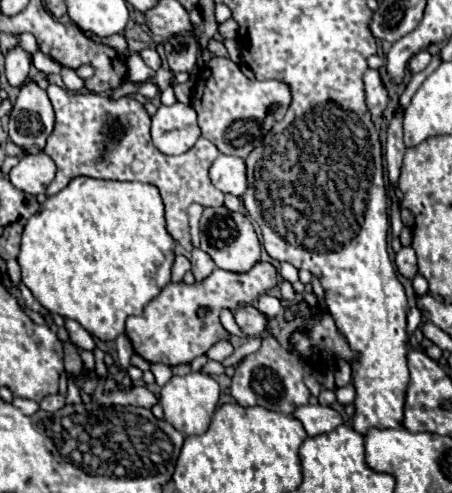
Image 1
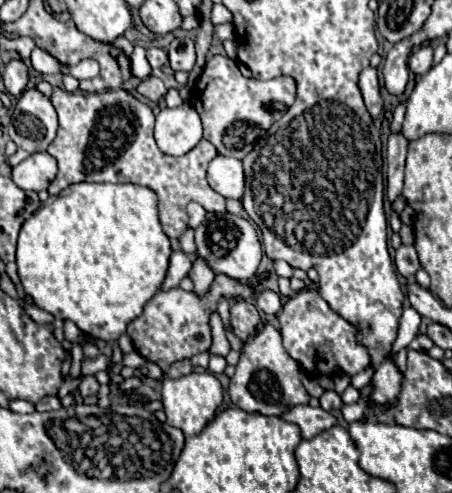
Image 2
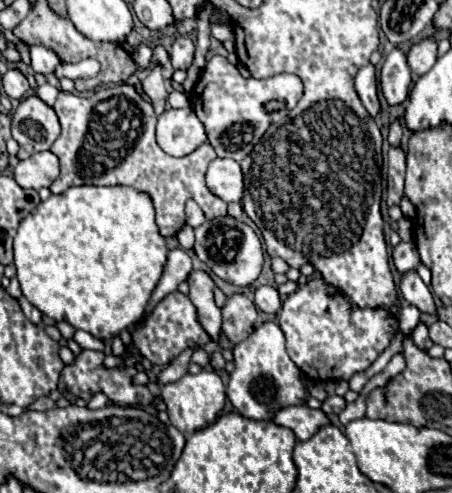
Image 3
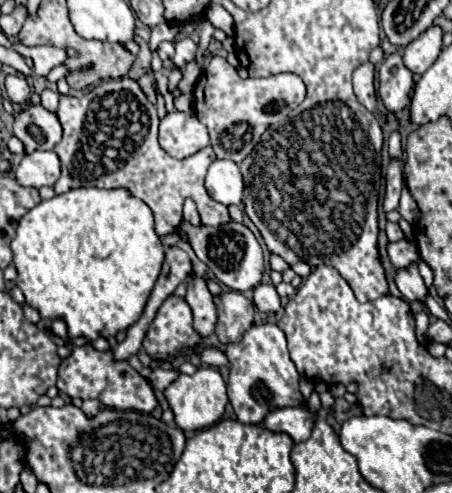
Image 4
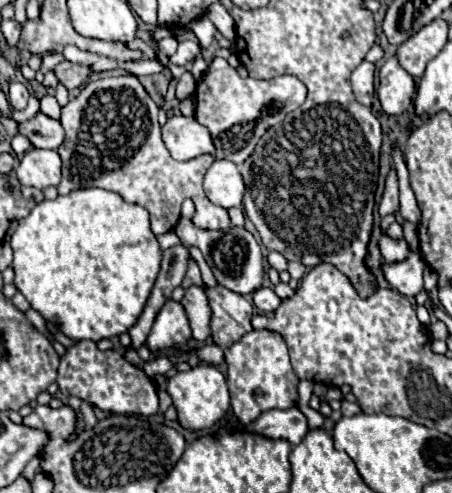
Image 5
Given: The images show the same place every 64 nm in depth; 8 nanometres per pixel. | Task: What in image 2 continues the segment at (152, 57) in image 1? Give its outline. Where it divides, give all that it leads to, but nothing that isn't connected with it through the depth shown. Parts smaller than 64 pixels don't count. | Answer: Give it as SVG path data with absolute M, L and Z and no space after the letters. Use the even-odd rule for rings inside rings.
M148 48L146 58L148 58L152 68L161 68L168 63L167 53L164 50L160 50L160 48Z

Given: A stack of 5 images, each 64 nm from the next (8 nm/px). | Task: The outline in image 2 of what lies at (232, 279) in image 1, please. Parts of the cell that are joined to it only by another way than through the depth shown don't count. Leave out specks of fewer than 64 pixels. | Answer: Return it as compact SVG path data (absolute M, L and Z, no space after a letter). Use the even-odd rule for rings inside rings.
M268 272L252 278L252 280L232 280L230 276L214 276L212 288L206 294L186 292L182 288L170 288L160 290L146 306L144 312L128 324L128 336L134 342L134 348L138 354L142 354L146 360L156 362L160 368L168 370L174 362L192 358L200 352L206 352L212 344L212 330L210 330L210 316L216 312L218 300L226 298L230 302L234 300L248 300L254 296L254 282L264 282L268 278Z

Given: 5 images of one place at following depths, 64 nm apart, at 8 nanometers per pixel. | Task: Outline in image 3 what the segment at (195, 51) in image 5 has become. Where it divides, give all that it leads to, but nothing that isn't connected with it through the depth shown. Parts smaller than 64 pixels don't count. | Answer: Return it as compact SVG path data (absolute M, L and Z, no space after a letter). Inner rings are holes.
M188 36L176 38L172 44L172 50L170 50L170 60L172 60L174 68L188 70L194 60L194 42Z

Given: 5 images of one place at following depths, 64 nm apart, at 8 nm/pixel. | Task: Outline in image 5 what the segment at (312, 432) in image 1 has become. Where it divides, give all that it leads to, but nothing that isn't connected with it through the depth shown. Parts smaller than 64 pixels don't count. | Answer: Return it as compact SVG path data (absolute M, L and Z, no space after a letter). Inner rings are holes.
M298 408L268 410L250 426L234 424L232 428L240 428L240 430L246 428L250 432L256 432L256 434L262 434L262 436L268 436L268 438L284 438L292 446L296 446L308 434L308 420Z

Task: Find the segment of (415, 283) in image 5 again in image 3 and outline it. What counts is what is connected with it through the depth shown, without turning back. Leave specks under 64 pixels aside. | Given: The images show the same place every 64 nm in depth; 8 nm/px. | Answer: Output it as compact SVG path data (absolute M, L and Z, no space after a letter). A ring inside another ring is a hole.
M408 272L402 276L402 282L400 282L400 290L404 294L404 298L416 306L420 312L424 314L432 314L436 316L436 304L434 304L434 298L428 290L428 286L420 280L420 276L416 272Z

